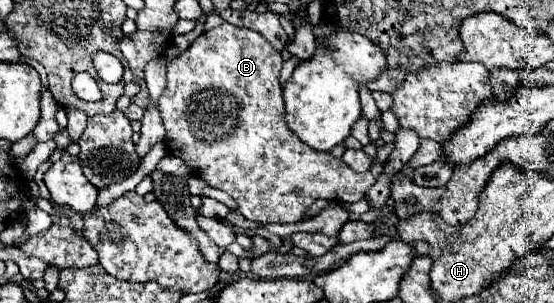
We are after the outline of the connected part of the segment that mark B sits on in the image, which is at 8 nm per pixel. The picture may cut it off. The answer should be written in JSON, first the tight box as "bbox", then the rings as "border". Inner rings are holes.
{"bbox":[159,22,375,224],"border":[[[223,22],[197,36],[183,54],[167,64],[167,88],[159,98],[159,110],[167,130],[165,144],[169,154],[181,158],[193,176],[233,196],[247,220],[297,224],[307,220],[311,204],[319,198],[349,204],[361,200],[375,184],[375,178],[371,172],[353,172],[341,158],[333,158],[329,152],[309,148],[289,130],[283,116],[285,104],[279,86],[281,66],[281,52],[267,44],[259,32]]]}

